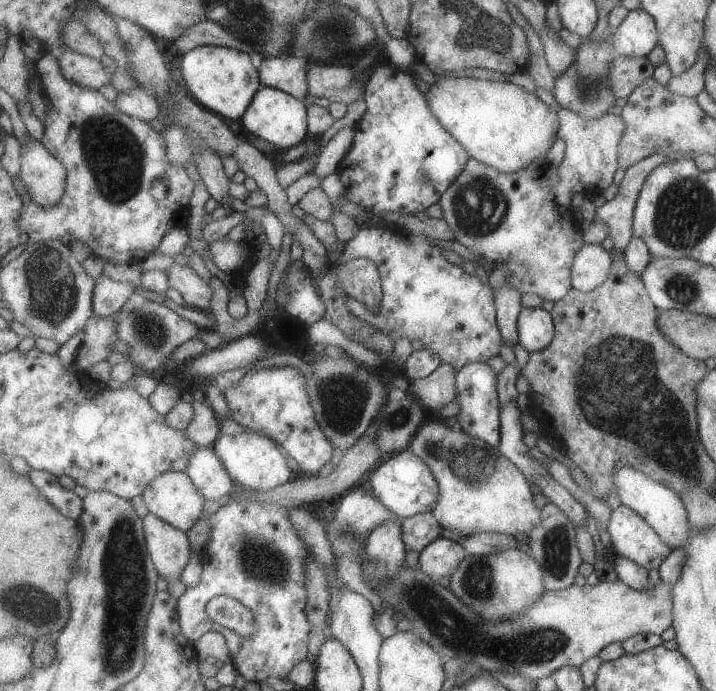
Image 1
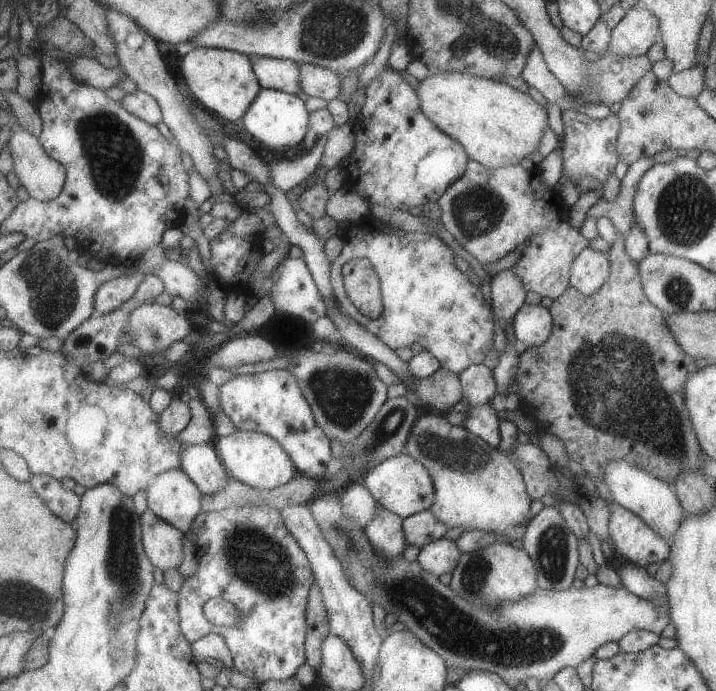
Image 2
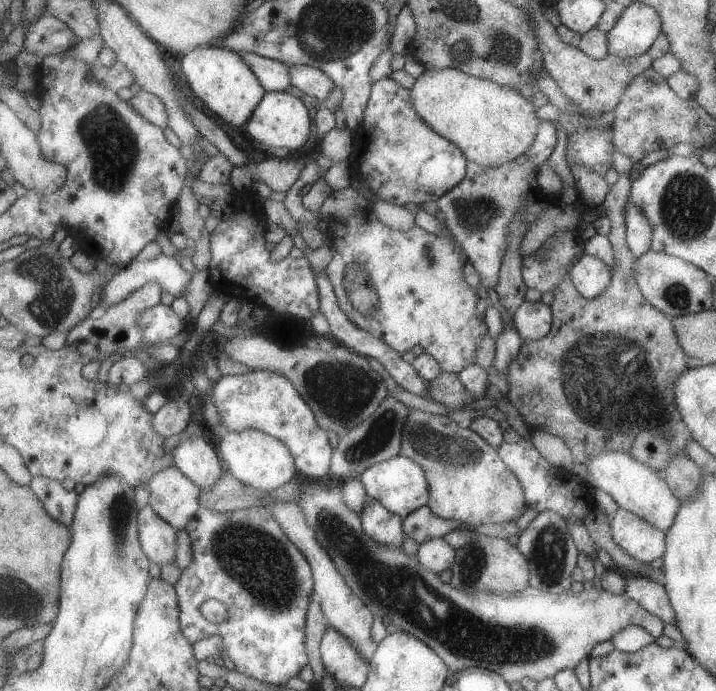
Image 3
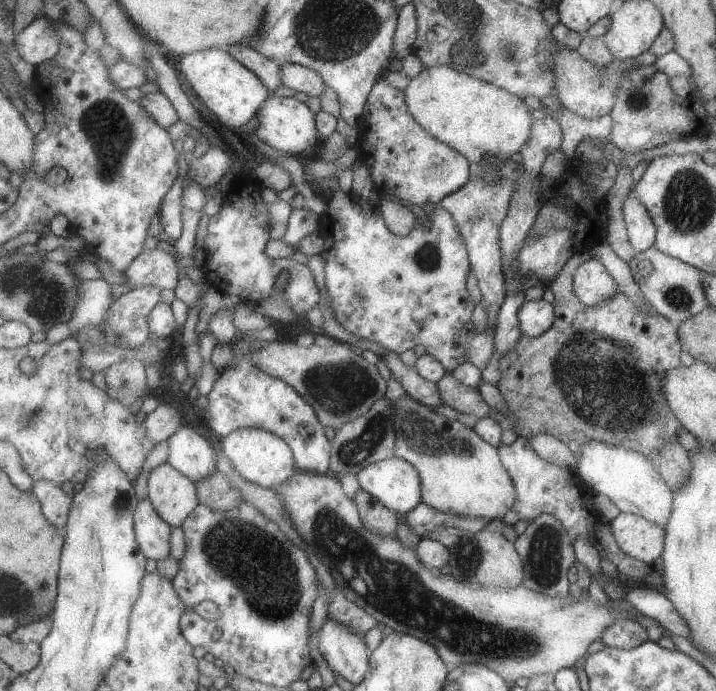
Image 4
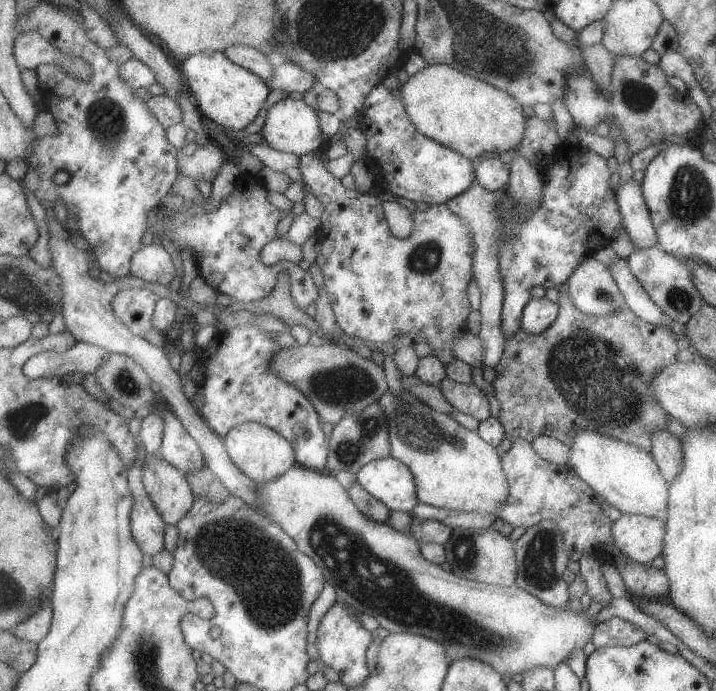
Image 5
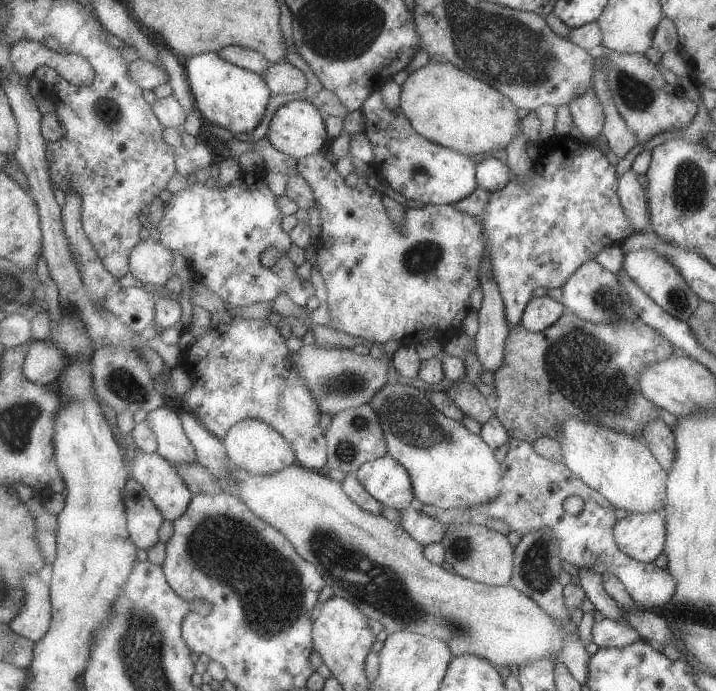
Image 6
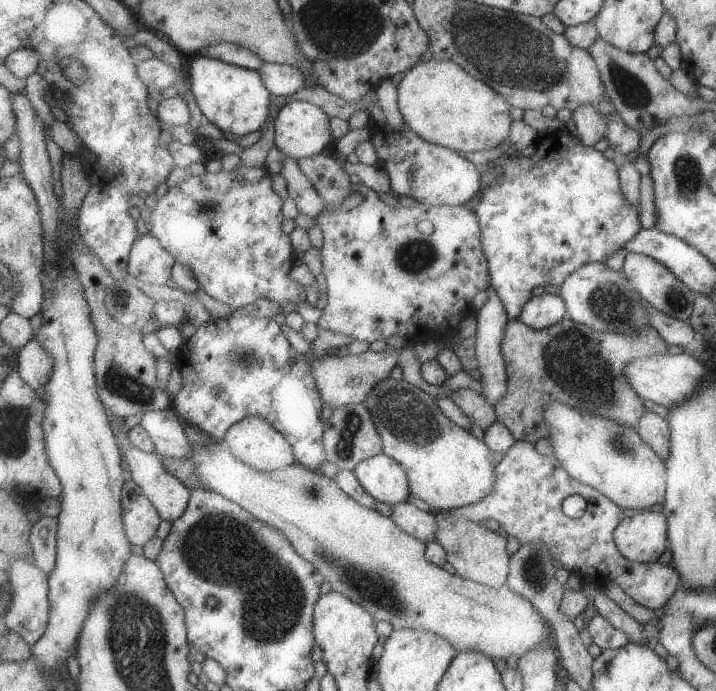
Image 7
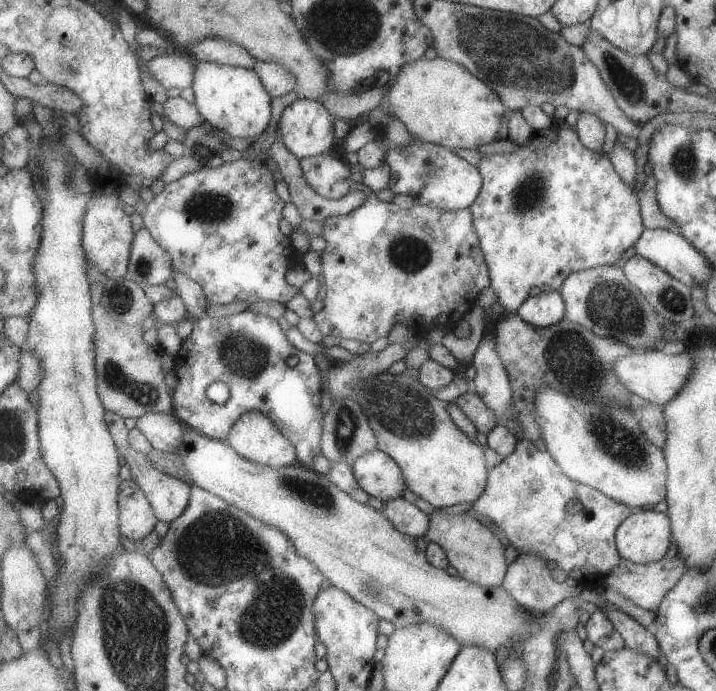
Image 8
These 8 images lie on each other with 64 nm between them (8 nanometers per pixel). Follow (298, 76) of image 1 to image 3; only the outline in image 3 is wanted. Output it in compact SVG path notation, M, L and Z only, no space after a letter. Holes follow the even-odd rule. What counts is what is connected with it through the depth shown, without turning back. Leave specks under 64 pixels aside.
M239 52L260 79L266 92L289 90L293 87L291 67L285 62L269 59L254 53Z

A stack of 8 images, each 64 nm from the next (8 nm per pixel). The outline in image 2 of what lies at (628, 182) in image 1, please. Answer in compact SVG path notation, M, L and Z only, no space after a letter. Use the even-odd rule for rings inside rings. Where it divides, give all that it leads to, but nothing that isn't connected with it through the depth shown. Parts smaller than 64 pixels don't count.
M641 158L628 166L625 176L620 180L620 188L617 197L612 202L599 200L594 206L587 210L586 216L599 219L605 217L613 224L615 234L619 234L623 240L629 234L631 222L633 222L633 194L635 194L635 186L645 173L647 168L654 166L652 158Z

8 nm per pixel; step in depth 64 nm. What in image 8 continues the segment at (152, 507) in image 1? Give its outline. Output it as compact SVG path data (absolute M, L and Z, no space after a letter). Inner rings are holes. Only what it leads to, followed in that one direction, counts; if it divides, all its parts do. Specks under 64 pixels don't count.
M107 411L106 418L112 435L116 439L120 454L129 464L131 478L135 479L135 482L145 491L156 510L159 520L169 523L176 521L188 509L192 497L192 486L173 475L165 474L153 464L148 454L140 453L137 449L134 449L130 443L130 431L127 430L127 424L125 424L125 419L122 416L115 414L113 411Z

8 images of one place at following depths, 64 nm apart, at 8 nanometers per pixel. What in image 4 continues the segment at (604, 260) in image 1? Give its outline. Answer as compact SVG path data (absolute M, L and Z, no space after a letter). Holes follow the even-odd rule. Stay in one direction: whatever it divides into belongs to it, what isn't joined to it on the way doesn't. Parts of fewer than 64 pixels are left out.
M585 255L573 272L572 290L582 306L591 307L610 299L617 287L603 264Z

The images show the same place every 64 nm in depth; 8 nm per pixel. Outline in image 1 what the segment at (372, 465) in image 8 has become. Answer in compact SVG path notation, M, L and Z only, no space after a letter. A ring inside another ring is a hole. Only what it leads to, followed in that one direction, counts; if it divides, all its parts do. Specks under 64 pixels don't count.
M411 450L401 452L385 461L368 477L368 483L373 488L373 495L403 520L417 514L434 513L440 502L440 483L437 482L436 475Z

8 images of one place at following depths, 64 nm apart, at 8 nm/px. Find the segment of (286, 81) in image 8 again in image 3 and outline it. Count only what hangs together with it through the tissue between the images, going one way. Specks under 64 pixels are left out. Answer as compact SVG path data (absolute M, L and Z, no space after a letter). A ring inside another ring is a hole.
M291 65L290 67L293 86L309 97L315 97L319 101L325 101L331 96L333 88L336 88L331 78L319 70L319 68L313 68L307 65Z

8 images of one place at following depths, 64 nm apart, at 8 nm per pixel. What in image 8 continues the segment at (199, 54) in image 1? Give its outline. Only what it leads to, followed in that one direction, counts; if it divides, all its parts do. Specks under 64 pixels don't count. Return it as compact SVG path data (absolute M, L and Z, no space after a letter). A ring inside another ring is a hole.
M197 60L194 73L196 106L213 128L237 138L251 138L251 142L267 130L273 118L273 96L255 69Z

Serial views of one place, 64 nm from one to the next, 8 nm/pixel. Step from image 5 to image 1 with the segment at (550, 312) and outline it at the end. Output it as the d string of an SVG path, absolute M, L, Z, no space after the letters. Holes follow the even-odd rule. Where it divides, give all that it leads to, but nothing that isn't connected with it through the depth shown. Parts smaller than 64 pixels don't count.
M521 308L516 321L517 342L529 352L543 350L553 339L554 327L543 308Z

